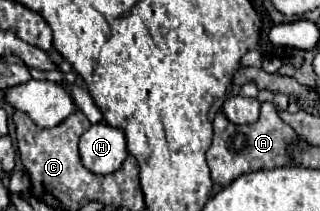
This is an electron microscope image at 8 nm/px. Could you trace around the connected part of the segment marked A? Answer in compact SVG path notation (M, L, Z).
M262 103L260 119L256 123L252 123L252 125L236 125L236 123L230 123L226 119L226 115L222 111L218 111L216 117L214 117L214 139L212 139L212 147L206 153L206 161L208 161L208 167L212 171L212 181L214 183L220 183L220 185L228 185L238 175L244 175L244 173L250 173L250 171L258 171L258 169L274 169L274 167L288 165L290 163L290 157L286 153L286 141L300 143L296 139L294 129L288 127L286 123L282 123L282 119L278 117L278 111L276 111L274 103Z

